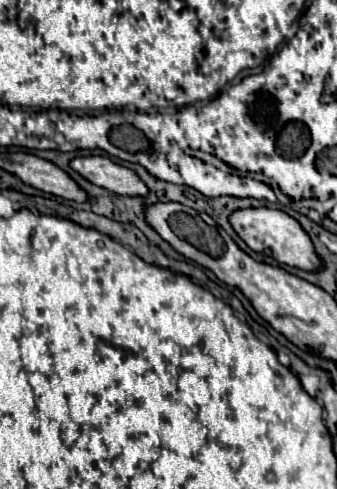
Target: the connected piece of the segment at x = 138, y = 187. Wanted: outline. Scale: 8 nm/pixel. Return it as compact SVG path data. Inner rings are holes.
M76 156L70 160L70 168L96 186L102 186L120 196L146 196L148 188L128 168L114 164L106 156Z

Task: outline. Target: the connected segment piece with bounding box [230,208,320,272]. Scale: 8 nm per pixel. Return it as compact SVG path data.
M242 208L242 210L234 210L230 214L230 224L236 230L236 234L254 252L264 252L264 248L270 248L272 256L282 264L290 264L290 266L296 266L296 268L302 268L308 272L310 272L310 268L318 268L320 258L314 256L314 246L312 246L310 236L288 214L284 214L280 210L272 210L272 208Z

